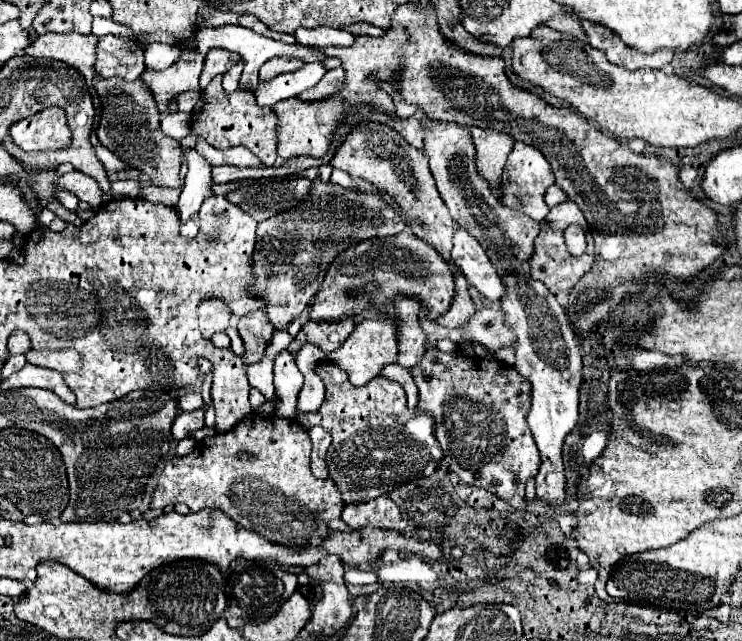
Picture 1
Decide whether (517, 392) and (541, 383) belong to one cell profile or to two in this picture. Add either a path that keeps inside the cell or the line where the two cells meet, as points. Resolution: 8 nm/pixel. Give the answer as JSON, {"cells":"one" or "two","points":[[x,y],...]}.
{"cells":"two","points":[[513,366],[514,370],[520,376],[529,380],[531,384],[531,400],[527,423],[542,457],[542,465],[539,469]]}

